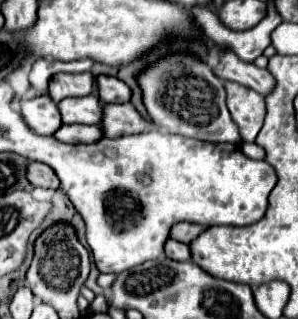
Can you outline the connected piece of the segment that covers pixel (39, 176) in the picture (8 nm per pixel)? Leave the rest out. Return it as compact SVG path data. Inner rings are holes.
M30 163L28 169L30 183L34 187L46 187L46 189L60 189L60 179L56 177L54 169L50 169L46 163Z

